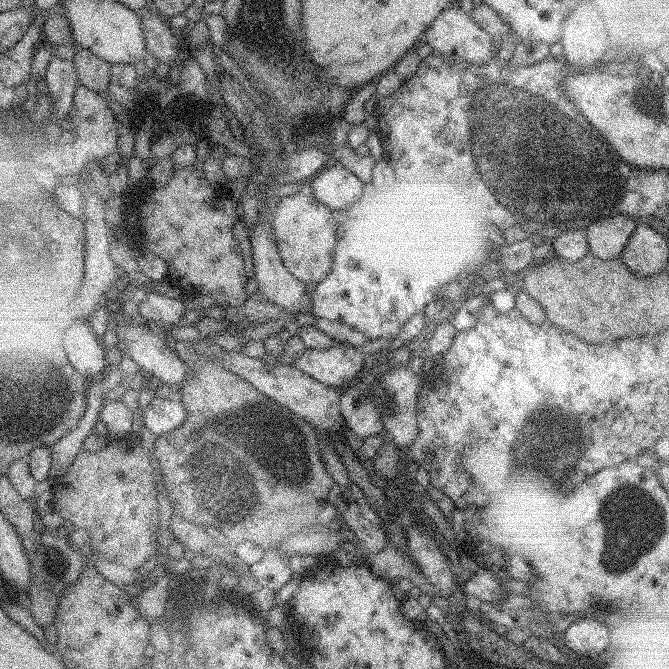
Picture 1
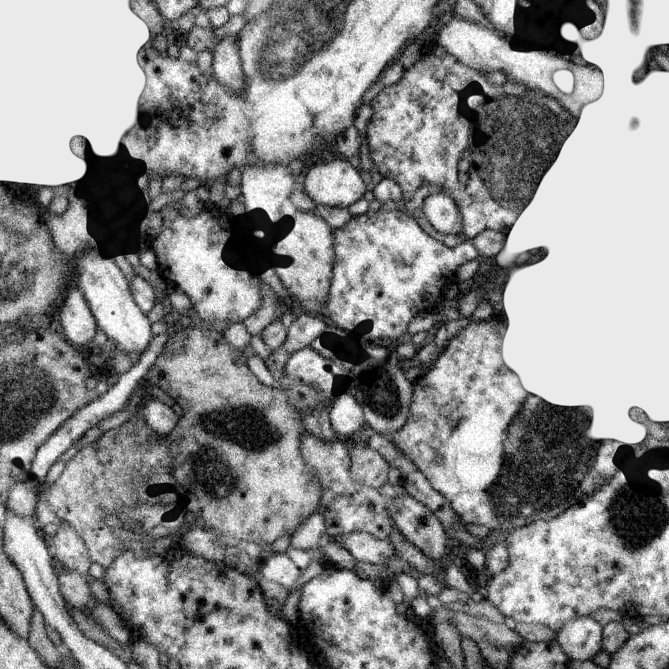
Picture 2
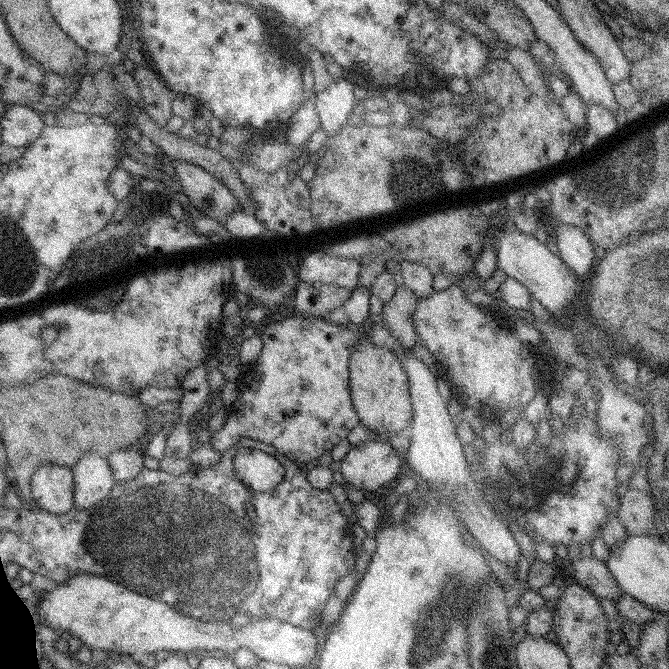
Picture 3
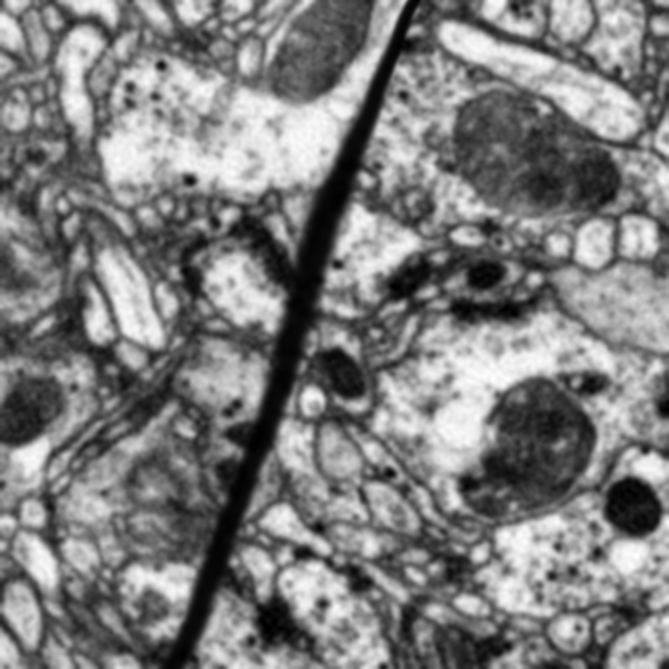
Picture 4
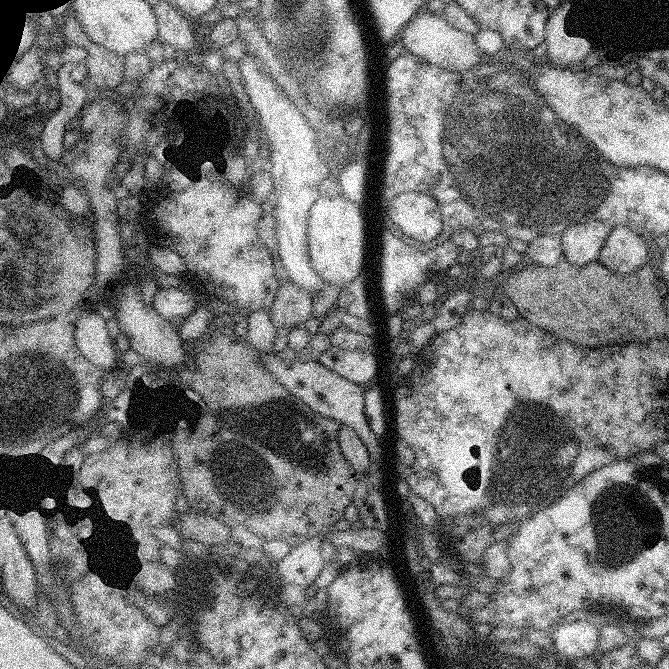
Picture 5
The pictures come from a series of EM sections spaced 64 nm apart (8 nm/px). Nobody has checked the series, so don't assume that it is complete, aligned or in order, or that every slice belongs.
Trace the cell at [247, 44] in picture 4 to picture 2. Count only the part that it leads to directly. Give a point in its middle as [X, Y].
[227, 66]

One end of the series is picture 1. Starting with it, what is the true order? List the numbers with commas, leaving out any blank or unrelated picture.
1, 5, 3, 2, 4

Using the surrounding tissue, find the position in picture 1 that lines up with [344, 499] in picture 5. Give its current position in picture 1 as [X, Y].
[316, 502]

